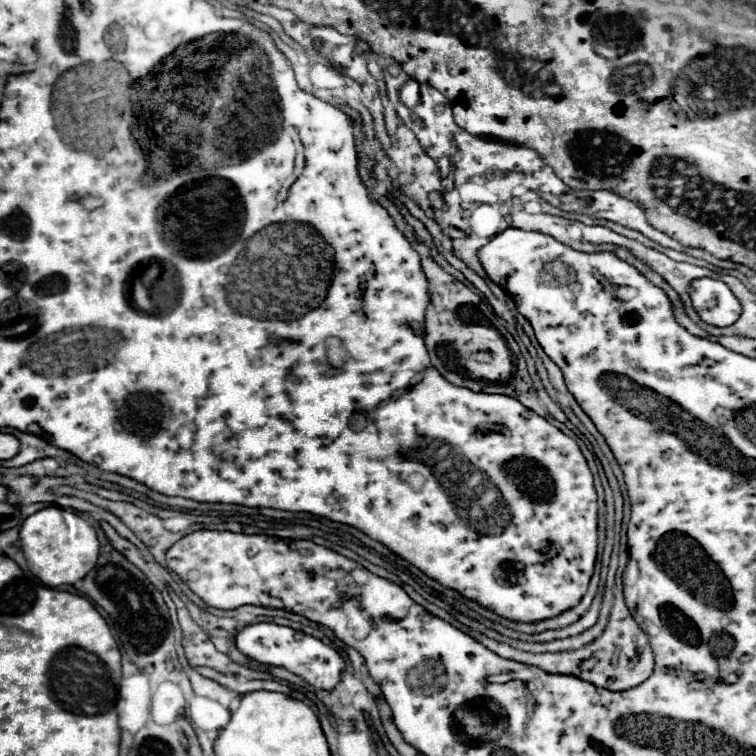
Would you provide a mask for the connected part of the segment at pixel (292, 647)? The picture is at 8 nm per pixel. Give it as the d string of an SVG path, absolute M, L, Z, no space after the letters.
M275 623L247 625L245 629L241 629L237 633L235 645L241 653L245 653L247 657L251 657L259 663L283 667L283 669L303 677L315 689L333 689L341 681L341 673L345 669L345 661L329 645L321 643L319 639L315 639L311 635L305 635L305 633L295 631L291 627L281 627Z

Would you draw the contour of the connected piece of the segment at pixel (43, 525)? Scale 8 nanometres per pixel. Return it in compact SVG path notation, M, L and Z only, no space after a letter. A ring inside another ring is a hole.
M55 505L29 515L21 525L19 539L29 571L47 587L59 587L83 579L95 567L99 557L95 529L77 513Z

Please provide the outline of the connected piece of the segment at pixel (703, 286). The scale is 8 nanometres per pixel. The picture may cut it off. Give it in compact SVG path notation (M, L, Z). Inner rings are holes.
M695 279L689 287L693 307L701 319L715 327L729 327L741 315L741 303L721 279Z

